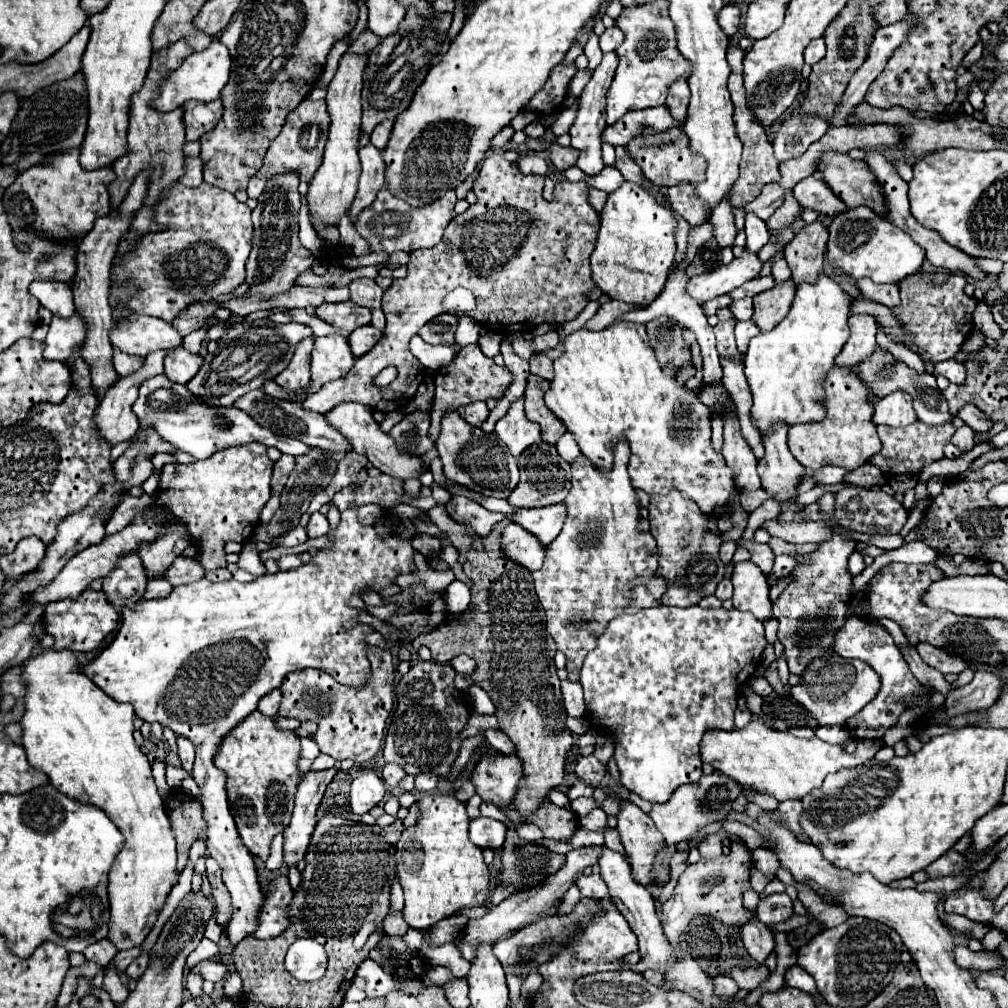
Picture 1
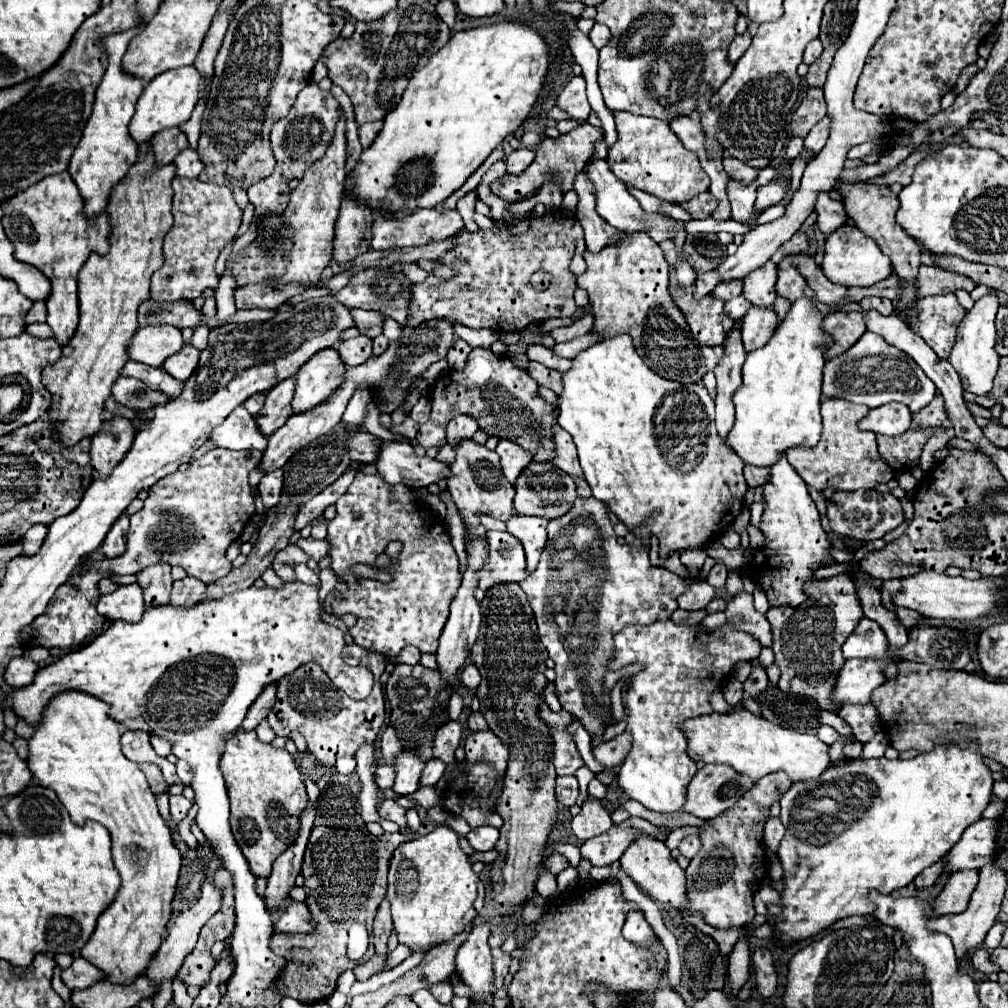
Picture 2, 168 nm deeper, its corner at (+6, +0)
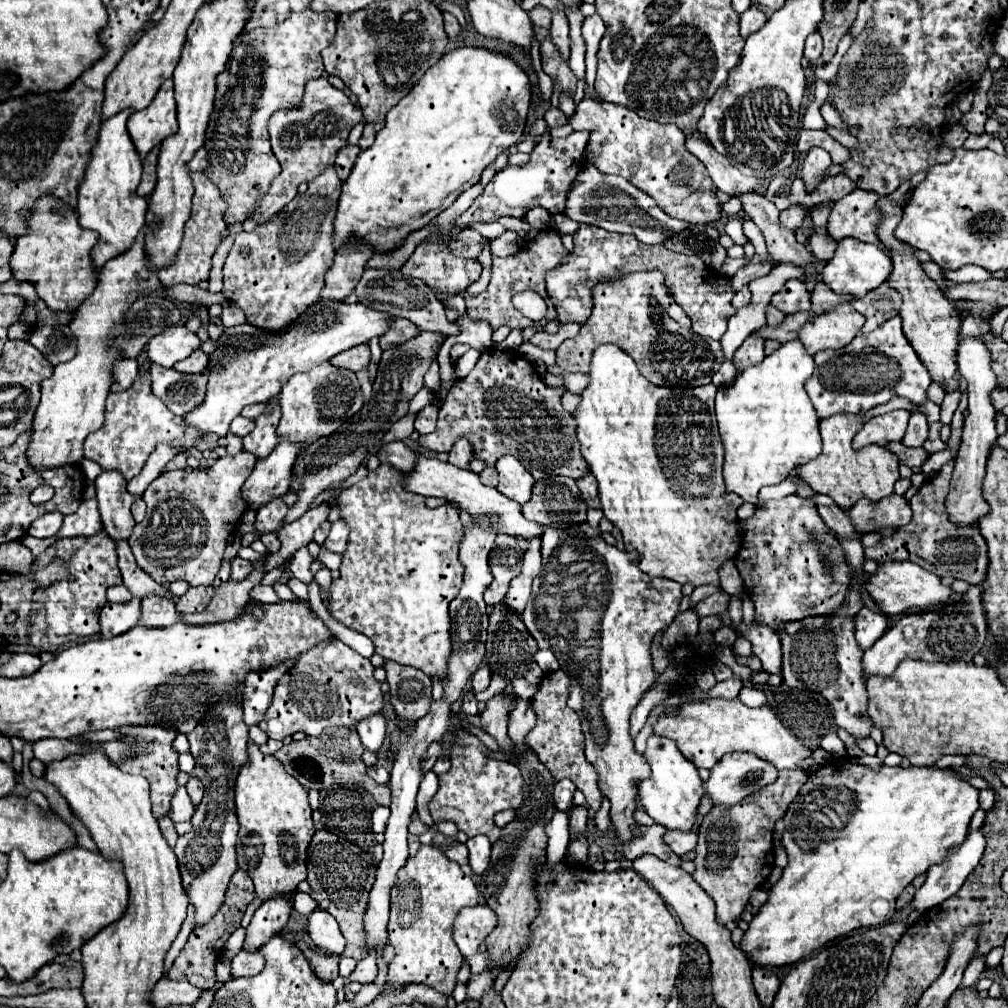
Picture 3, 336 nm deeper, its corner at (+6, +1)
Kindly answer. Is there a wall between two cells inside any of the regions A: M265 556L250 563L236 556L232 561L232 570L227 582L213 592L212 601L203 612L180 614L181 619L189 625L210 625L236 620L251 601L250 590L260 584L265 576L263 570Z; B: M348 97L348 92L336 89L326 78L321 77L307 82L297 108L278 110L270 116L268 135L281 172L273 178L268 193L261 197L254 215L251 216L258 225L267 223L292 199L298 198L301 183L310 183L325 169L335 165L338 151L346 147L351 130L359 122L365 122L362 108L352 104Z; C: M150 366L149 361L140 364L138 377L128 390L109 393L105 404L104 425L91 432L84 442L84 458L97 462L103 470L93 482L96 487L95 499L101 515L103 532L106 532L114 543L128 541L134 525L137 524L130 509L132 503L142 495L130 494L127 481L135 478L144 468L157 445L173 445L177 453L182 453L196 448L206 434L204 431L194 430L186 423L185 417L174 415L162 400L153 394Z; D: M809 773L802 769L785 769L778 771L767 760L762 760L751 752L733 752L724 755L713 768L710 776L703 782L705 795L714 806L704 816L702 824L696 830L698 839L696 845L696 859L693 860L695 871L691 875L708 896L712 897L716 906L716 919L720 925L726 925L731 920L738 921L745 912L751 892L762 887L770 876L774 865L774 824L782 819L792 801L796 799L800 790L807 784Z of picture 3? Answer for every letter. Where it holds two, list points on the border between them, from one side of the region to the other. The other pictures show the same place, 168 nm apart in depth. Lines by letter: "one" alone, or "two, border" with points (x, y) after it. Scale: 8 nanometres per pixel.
A: two, border (253, 563), (252, 569), (243, 579), (229, 579)
B: one
C: two, border (103, 471), (114, 469), (126, 481)
D: two, border (779, 771), (772, 783), (743, 797), (737, 803), (730, 806), (714, 805)

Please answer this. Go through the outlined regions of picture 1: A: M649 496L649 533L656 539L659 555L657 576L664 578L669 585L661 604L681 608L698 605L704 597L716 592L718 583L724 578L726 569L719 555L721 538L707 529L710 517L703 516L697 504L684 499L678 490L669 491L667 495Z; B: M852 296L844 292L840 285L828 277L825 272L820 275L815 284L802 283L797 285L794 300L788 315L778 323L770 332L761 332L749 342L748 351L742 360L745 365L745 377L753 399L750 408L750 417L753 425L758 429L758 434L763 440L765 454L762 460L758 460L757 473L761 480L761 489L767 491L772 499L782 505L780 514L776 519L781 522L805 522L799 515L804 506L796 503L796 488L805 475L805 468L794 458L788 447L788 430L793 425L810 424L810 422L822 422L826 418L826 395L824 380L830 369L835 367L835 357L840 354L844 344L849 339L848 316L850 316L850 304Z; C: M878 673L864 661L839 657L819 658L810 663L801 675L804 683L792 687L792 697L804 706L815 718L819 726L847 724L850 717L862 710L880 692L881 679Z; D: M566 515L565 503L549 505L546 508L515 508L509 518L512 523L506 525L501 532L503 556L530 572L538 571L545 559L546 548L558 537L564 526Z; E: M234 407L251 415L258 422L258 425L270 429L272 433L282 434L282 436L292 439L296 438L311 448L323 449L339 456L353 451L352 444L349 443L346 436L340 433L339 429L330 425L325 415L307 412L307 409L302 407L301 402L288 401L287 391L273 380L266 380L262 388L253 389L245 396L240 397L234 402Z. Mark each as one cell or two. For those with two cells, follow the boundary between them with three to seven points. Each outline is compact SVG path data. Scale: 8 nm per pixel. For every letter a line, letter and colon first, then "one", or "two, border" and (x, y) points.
A: one
B: two, border (789, 427), (784, 423), (779, 423), (762, 439)
C: one
D: two, border (512, 522), (529, 532), (545, 548)
E: two, border (262, 388), (267, 395), (275, 399), (286, 399)

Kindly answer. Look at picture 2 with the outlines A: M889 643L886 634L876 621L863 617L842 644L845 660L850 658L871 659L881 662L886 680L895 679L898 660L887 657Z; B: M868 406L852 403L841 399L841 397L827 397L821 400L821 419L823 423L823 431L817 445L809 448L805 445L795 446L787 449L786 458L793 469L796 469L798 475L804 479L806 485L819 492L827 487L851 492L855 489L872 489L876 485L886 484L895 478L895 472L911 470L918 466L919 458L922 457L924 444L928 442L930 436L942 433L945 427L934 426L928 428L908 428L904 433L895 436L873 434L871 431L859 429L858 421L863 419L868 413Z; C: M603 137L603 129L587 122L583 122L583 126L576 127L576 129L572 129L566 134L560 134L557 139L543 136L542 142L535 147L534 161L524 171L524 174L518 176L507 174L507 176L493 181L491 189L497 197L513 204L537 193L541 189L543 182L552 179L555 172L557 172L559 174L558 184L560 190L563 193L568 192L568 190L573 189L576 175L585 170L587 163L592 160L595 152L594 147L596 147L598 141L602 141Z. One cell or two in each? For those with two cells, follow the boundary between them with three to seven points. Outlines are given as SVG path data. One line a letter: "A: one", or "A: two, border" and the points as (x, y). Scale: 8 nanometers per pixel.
A: one
B: two, border (876, 435), (876, 448), (879, 455), (894, 472)
C: one

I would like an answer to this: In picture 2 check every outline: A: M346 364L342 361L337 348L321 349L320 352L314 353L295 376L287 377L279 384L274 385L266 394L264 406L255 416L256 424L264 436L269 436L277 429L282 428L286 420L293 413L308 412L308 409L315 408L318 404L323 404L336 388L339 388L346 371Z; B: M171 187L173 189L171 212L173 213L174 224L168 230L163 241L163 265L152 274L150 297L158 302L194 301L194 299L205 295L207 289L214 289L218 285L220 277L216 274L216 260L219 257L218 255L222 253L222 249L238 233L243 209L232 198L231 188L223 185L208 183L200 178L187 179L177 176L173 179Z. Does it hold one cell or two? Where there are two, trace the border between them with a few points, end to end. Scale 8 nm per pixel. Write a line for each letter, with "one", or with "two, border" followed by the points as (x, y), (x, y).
A: two, border (295, 375), (295, 387), (290, 403), (293, 412)
B: one

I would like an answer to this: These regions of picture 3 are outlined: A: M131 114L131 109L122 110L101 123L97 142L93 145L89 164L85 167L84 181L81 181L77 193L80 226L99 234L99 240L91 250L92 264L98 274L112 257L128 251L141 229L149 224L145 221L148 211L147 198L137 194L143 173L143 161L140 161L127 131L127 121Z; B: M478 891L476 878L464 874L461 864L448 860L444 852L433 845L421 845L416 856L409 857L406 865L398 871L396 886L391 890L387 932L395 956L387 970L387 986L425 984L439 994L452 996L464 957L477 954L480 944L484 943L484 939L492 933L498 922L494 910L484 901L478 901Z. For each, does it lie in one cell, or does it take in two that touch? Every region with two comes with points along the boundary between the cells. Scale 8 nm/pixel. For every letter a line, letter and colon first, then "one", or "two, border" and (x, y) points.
A: one
B: two, border (479, 903), (462, 907), (456, 913), (452, 923), (452, 938), (463, 957)

